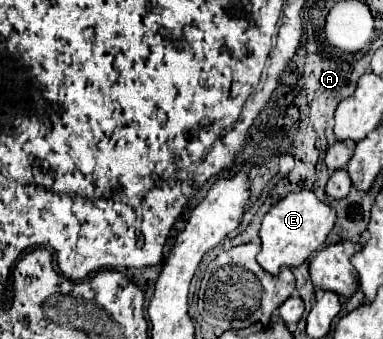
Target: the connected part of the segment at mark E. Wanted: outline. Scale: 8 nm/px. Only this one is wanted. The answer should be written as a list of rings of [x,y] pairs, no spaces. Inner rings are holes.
[[[299,190],[289,194],[285,200],[277,202],[263,218],[261,224],[261,252],[257,254],[257,262],[269,272],[279,274],[281,266],[301,266],[313,252],[317,252],[327,234],[335,226],[335,210],[327,204],[323,204],[315,192],[311,190]]]

